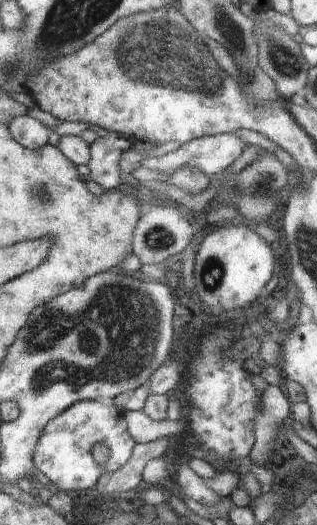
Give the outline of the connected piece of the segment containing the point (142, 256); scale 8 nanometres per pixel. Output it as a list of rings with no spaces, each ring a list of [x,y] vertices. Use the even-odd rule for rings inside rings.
[[[174,203],[152,205],[143,212],[141,221],[134,231],[133,251],[141,264],[159,265],[175,254],[179,254],[193,238],[192,217],[186,210]]]

